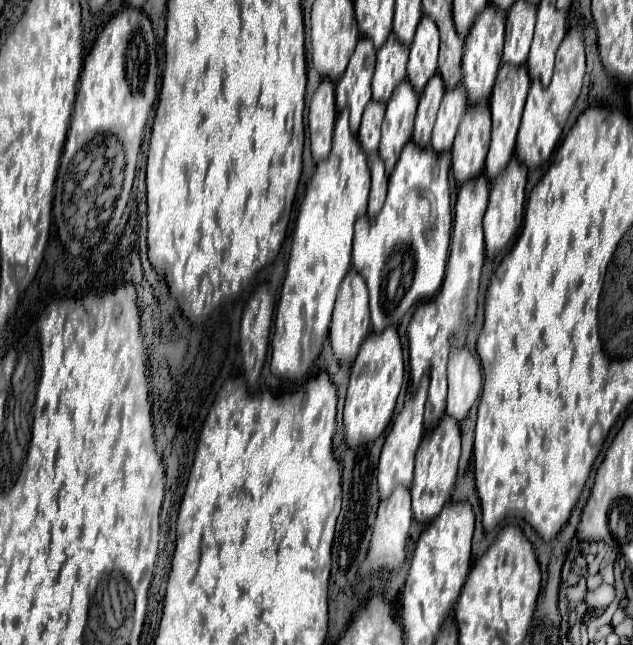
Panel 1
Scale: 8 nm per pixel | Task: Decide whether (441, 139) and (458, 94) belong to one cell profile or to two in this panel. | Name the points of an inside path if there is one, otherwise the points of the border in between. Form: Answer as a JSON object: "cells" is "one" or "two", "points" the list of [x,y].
{"cells":"one","points":[[439,136]]}

